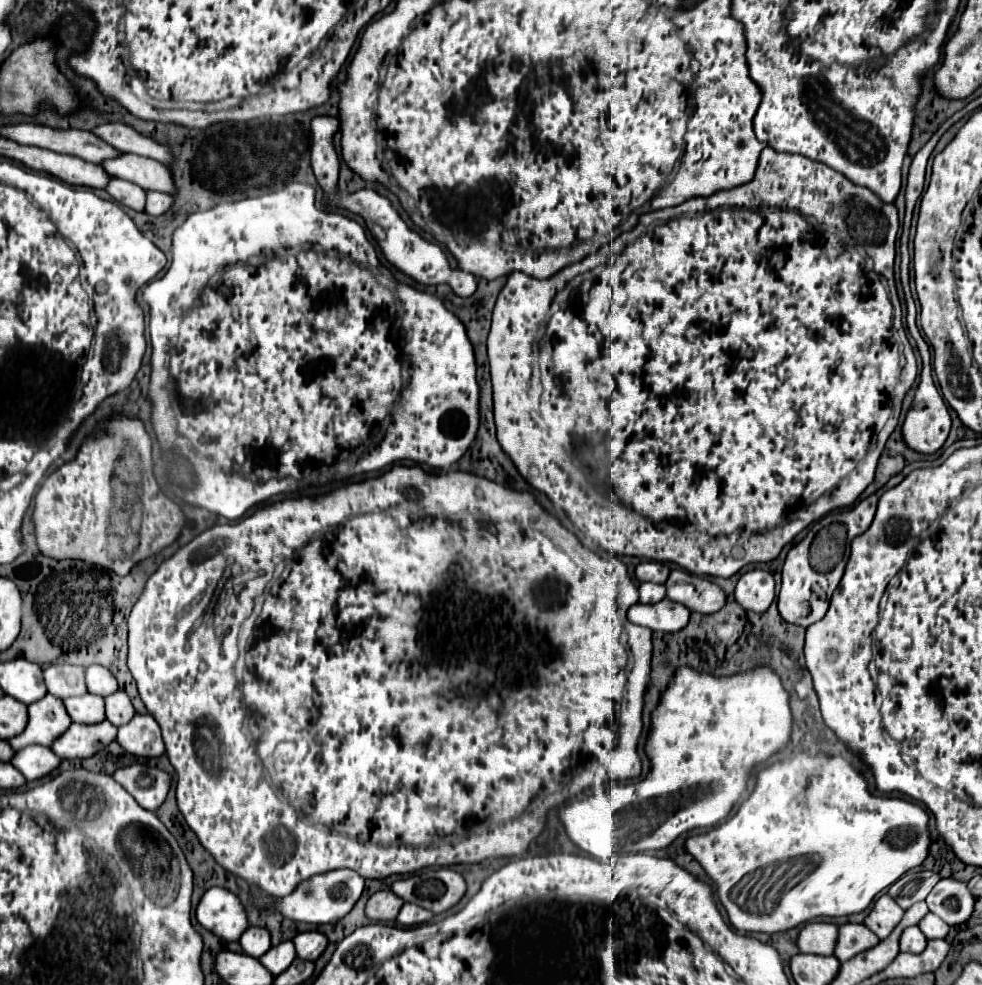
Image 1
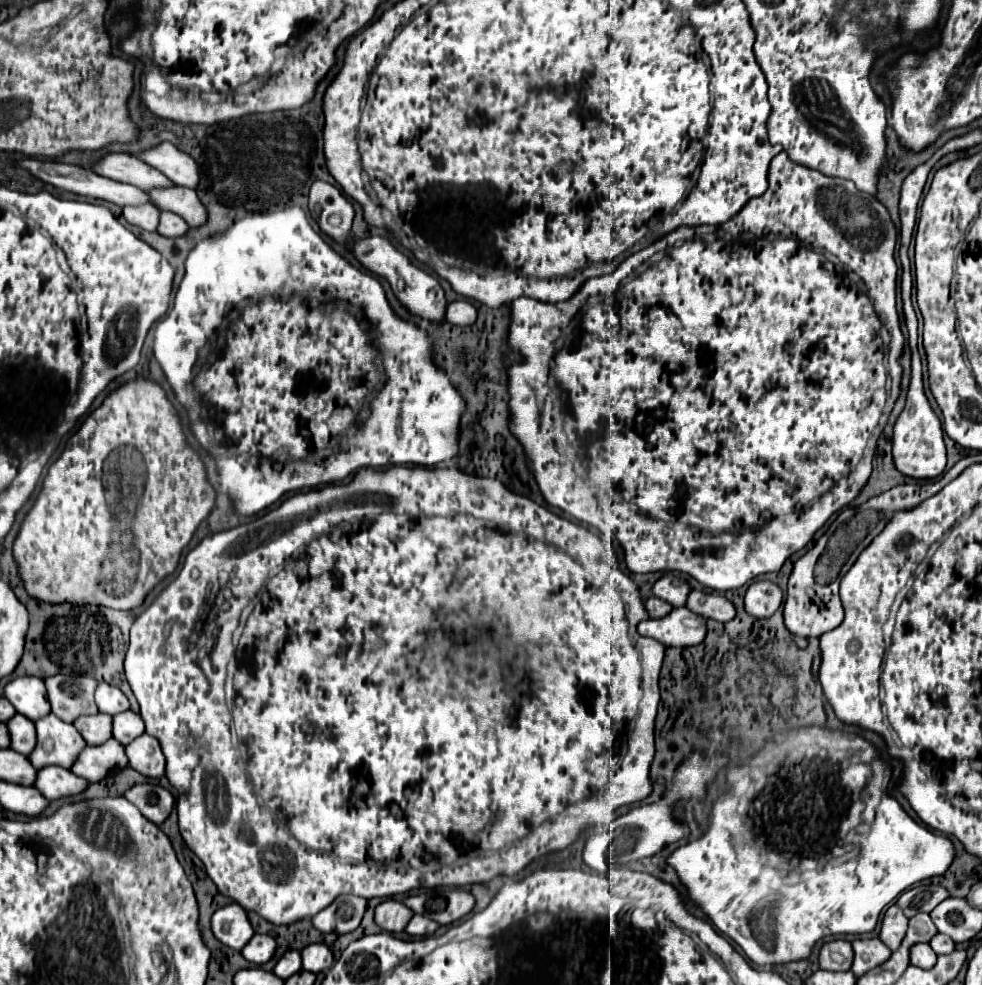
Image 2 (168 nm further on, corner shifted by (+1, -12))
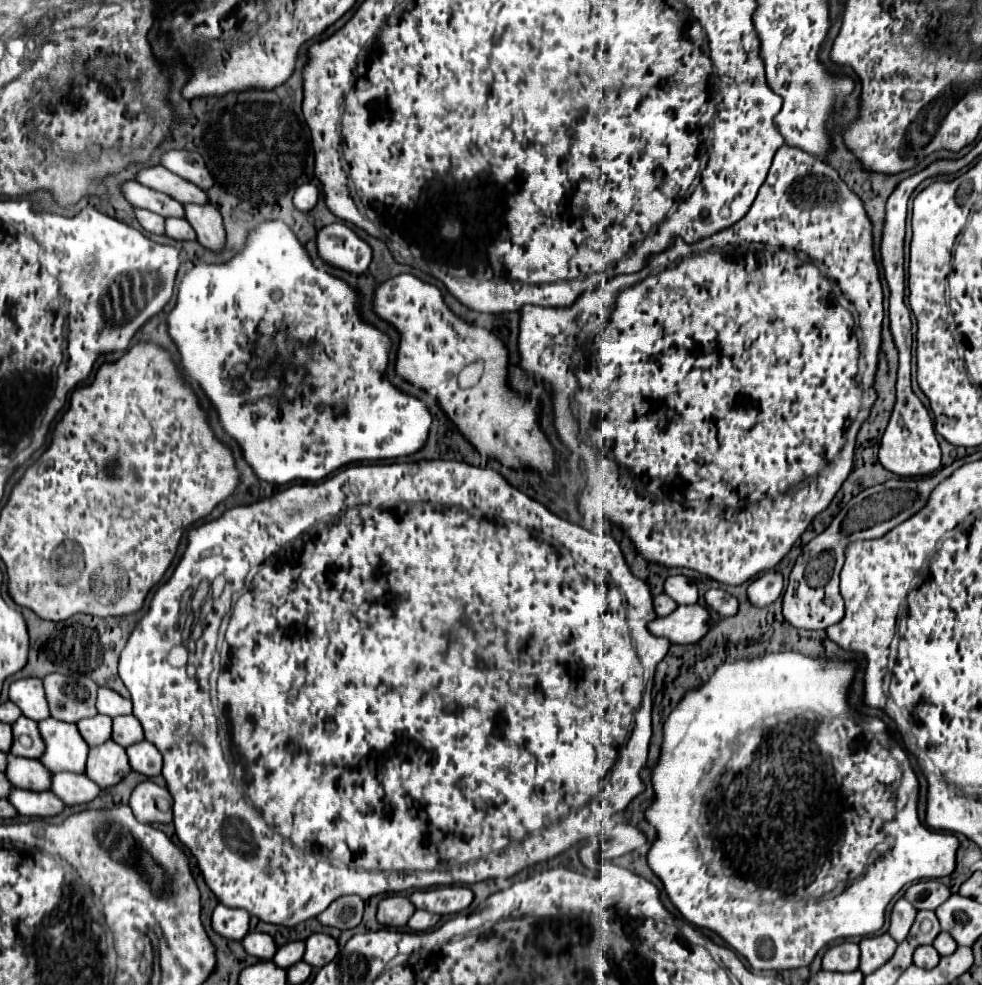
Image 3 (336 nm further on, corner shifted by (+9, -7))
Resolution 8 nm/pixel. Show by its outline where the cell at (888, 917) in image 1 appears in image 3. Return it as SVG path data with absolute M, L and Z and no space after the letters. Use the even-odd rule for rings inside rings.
M900 899L896 905L894 905L894 911L892 911L892 921L890 921L890 935L896 937L896 941L904 941L908 937L908 931L916 919L916 913L918 909L908 903L906 899Z

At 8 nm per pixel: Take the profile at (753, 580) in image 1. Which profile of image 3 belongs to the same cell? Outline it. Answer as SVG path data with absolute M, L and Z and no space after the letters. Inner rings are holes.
M764 573L748 587L748 599L756 607L766 607L774 603L784 587L784 579L780 573Z

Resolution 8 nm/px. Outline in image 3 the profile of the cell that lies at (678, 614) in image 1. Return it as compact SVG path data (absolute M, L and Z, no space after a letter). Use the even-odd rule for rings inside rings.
M680 605L668 617L654 619L648 629L660 637L670 639L672 643L698 643L710 629L708 625L710 613L706 607L694 605Z

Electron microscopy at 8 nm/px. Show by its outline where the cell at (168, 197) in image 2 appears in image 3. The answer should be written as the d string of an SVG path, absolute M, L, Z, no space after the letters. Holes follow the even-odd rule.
M184 205L188 223L196 229L198 243L210 251L222 251L226 241L226 231L220 213L214 205Z

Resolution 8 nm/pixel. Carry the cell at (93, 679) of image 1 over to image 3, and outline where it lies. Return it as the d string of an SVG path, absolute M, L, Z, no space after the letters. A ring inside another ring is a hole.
M108 687L98 689L96 707L98 707L98 713L108 715L108 717L120 717L120 715L132 713L132 701L124 699L122 695L118 695L116 691L112 691Z

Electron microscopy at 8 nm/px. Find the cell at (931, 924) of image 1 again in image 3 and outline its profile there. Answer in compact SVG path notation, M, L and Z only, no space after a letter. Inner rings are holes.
M944 931L936 937L934 947L936 947L936 951L938 951L942 957L944 957L944 955L952 955L952 953L958 949L958 945L956 945L954 937L950 937L950 935L948 935L948 933L944 933Z

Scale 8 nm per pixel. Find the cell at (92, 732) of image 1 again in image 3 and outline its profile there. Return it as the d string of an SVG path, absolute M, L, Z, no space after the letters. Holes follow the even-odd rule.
M106 741L104 745L92 747L88 753L86 775L102 789L120 783L130 771L132 767L128 765L126 749L114 741Z

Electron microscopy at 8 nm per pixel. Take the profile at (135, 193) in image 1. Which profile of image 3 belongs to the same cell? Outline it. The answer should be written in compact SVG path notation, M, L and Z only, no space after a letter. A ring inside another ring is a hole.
M136 209L136 219L140 221L140 225L146 231L156 233L156 235L164 235L164 217L160 217L152 211L146 211L146 209Z

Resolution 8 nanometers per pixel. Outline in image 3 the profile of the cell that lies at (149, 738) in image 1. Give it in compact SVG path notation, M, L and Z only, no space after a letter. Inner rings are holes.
M140 741L132 747L126 749L128 751L128 759L130 759L130 765L134 771L146 775L146 777L154 777L154 775L160 775L162 771L162 755L160 751L150 745L148 741Z

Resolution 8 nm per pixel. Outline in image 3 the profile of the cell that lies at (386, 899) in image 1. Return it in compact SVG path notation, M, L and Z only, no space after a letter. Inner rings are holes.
M390 895L378 905L378 921L386 927L404 927L416 907L404 895Z

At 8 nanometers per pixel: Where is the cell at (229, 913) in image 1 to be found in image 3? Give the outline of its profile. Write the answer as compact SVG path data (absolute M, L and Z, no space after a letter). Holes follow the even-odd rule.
M218 905L212 913L212 927L226 939L242 941L248 933L250 913L246 909L232 909L226 905Z

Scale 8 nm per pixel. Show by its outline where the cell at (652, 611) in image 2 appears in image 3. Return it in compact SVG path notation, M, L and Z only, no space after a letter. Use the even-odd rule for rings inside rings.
M666 593L654 597L654 609L656 609L658 617L666 617L666 615L670 615L676 607L678 607L678 603L672 601L672 597L668 597Z

